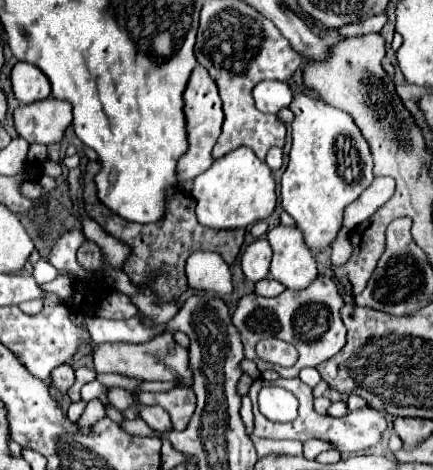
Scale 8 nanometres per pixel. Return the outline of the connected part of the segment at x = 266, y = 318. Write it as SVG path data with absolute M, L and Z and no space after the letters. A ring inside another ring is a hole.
M317 276L305 290L285 290L275 298L261 298L257 294L243 296L231 320L241 334L245 358L253 360L261 372L267 368L273 368L275 372L279 372L281 378L295 378L301 368L319 366L321 362L329 360L333 354L337 354L345 346L345 326L339 316L339 310L343 306L345 302L343 302L343 296L339 294L335 280L331 280L329 276ZM263 338L279 338L279 340L291 342L299 352L297 364L291 368L281 368L281 366L259 360L255 354L255 344Z

